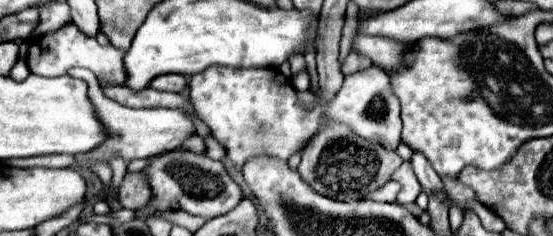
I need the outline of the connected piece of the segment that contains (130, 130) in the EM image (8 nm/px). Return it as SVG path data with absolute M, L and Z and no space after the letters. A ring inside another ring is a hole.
M70 68L68 74L82 78L90 84L90 100L94 100L94 108L96 108L102 124L106 124L106 128L110 132L110 136L106 138L106 144L100 144L94 152L90 152L90 156L78 156L78 158L94 158L94 160L102 160L102 162L112 154L122 156L126 162L130 162L134 158L152 158L152 156L158 156L164 152L178 150L190 136L196 134L196 126L192 122L192 116L182 112L182 110L172 110L172 108L134 110L134 108L126 108L126 106L102 96L100 82L94 76L94 72L84 70L84 68Z

